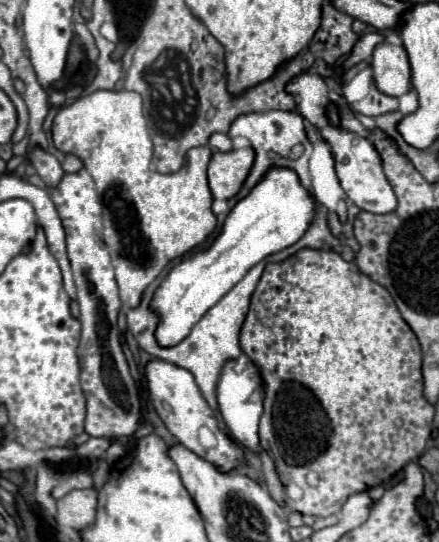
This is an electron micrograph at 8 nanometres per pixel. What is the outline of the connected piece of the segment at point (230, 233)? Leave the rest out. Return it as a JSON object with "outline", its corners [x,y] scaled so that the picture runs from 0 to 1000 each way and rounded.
{"outline":[[[613,312],[608,327],[599,327],[599,334],[581,341],[581,349],[517,397],[503,434],[485,445],[485,452],[472,463],[458,463],[399,489],[362,526],[344,555],[344,566],[367,585],[367,596],[353,611],[362,637],[403,637],[417,622],[426,622],[462,577],[481,570],[535,522],[544,522],[576,489],[677,448],[704,423],[713,386],[713,367],[690,349],[677,323],[663,319],[663,312]]]}

